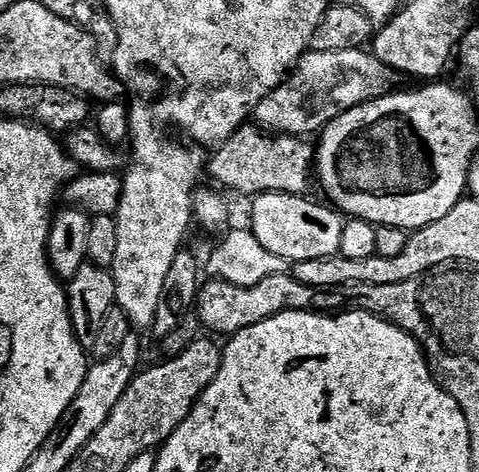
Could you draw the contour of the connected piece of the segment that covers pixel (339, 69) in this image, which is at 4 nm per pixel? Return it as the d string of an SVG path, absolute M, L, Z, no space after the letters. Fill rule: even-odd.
M364 48L348 49L347 51L307 51L297 60L295 68L286 76L285 80L282 81L280 85L276 85L272 93L268 93L268 95L257 104L255 110L256 124L270 133L287 133L290 137L300 137L302 139L308 138L310 136L308 133L313 133L313 135L320 134L321 130L324 129L326 125L330 125L340 113L351 111L363 103L373 101L376 97L383 97L386 93L390 92L391 85L389 85L389 77L391 78L390 69L388 69L378 57L374 57L372 52L366 51Z

